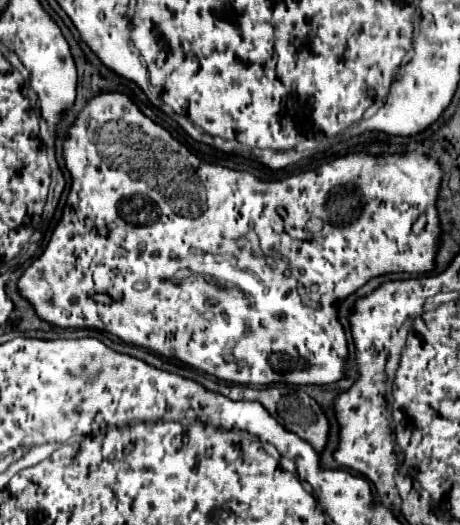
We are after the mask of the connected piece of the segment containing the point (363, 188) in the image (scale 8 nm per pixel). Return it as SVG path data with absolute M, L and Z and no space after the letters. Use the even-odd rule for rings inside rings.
M102 91L86 101L80 115L74 119L74 123L68 127L68 135L64 139L64 163L72 177L72 189L68 193L68 201L64 205L62 217L56 223L56 229L52 233L50 243L46 245L44 253L22 273L18 279L18 293L24 301L32 305L36 315L56 327L62 329L96 329L102 333L110 333L127 344L146 349L158 354L163 359L178 359L196 370L203 371L218 379L224 379L226 383L240 383L240 385L274 385L274 383L288 383L288 385L330 385L336 381L346 379L346 363L348 363L348 341L346 333L338 321L336 301L350 297L358 291L358 287L366 285L372 277L380 277L386 273L410 273L410 275L426 275L434 271L436 267L436 251L440 249L440 219L436 211L436 199L440 193L440 179L444 177L440 171L438 159L434 159L430 153L412 151L402 155L370 155L368 151L360 153L348 153L344 157L338 157L330 163L320 165L314 171L304 171L294 177L282 179L282 181L260 181L252 173L242 173L222 166L219 163L210 162L190 153L186 145L182 145L178 139L174 139L164 127L158 127L152 119L148 119L138 105L122 91ZM282 207L288 217L286 221L276 213L276 209ZM420 213L428 215L428 223L420 235L412 233L414 221L420 217ZM310 217L320 217L324 221L322 231L316 235L314 241L298 241L292 239L284 231L284 223L292 227L306 227L306 221ZM248 235L258 237L258 247L262 247L262 255L268 257L254 257L246 245ZM180 269L191 271L188 277L178 279L176 271ZM100 295L108 295L112 299L110 305L104 305L98 301Z

